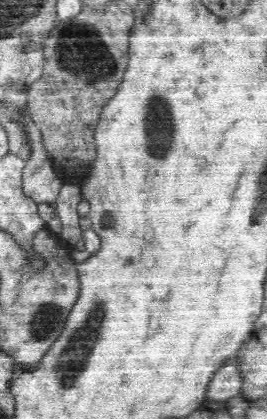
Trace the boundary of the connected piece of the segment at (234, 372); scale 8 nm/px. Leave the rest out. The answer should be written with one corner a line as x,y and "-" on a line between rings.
235,355
215,372
206,390
206,400
223,402
240,394
240,369
234,359

